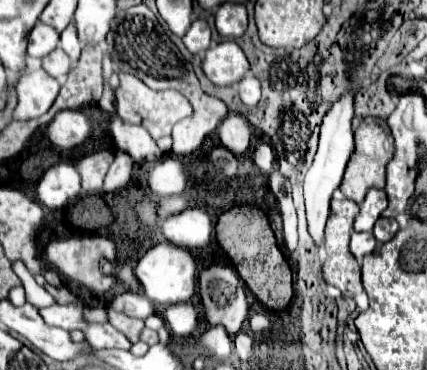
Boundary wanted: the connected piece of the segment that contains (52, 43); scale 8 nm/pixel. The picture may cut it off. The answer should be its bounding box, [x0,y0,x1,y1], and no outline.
[26,22,60,58]

